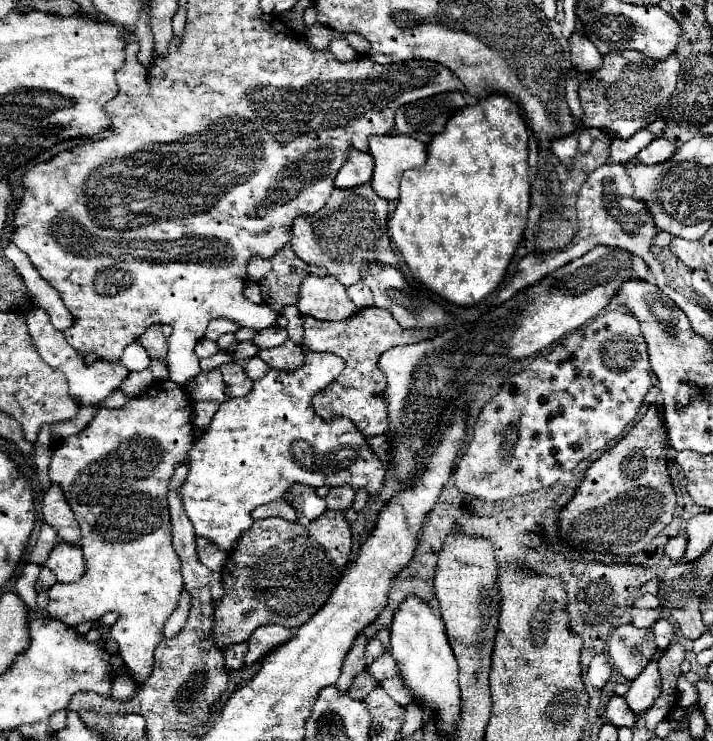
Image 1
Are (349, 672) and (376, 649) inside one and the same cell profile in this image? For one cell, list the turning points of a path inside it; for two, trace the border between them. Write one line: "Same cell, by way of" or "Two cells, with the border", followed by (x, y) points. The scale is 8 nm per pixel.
Two cells, with the border (366, 665), (364, 653), (368, 644), (368, 639)

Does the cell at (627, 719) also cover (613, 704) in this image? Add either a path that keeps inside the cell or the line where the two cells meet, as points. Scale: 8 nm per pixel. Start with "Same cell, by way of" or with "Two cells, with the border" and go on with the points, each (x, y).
Same cell, by way of (624, 721)

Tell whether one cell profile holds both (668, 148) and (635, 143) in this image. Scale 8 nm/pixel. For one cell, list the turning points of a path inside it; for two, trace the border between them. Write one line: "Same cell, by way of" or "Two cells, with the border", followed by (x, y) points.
Two cells, with the border (636, 159), (637, 154), (641, 150), (643, 150), (645, 146), (648, 146), (655, 138), (658, 138), (659, 135)

